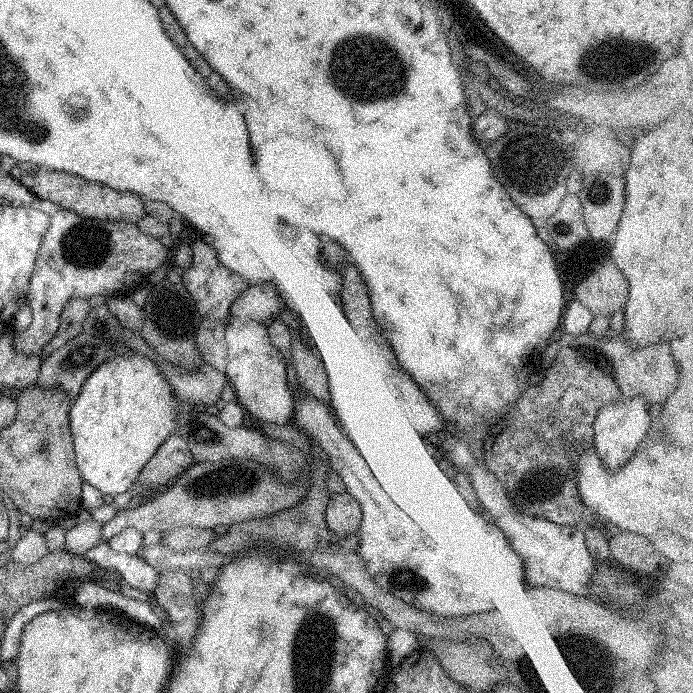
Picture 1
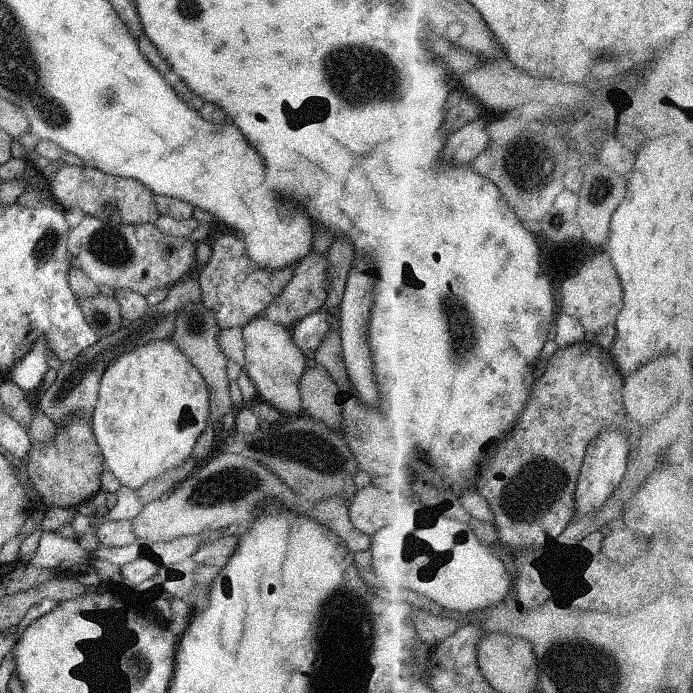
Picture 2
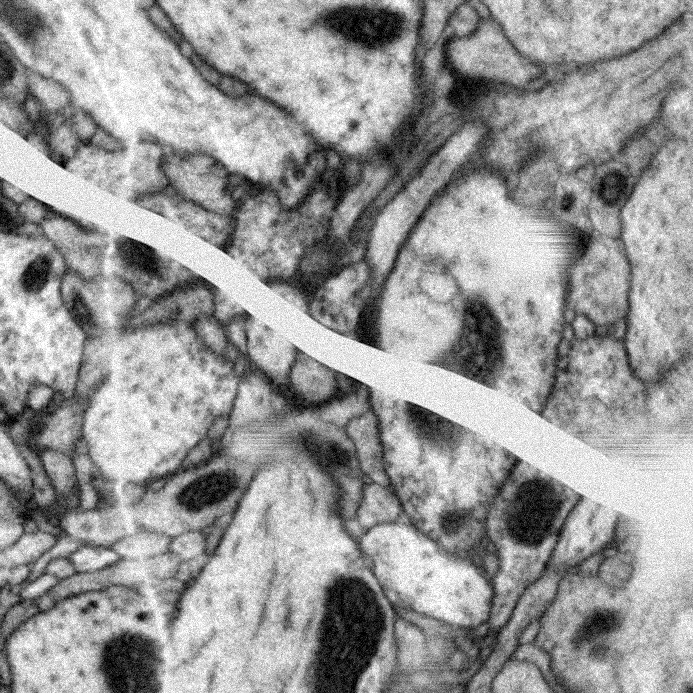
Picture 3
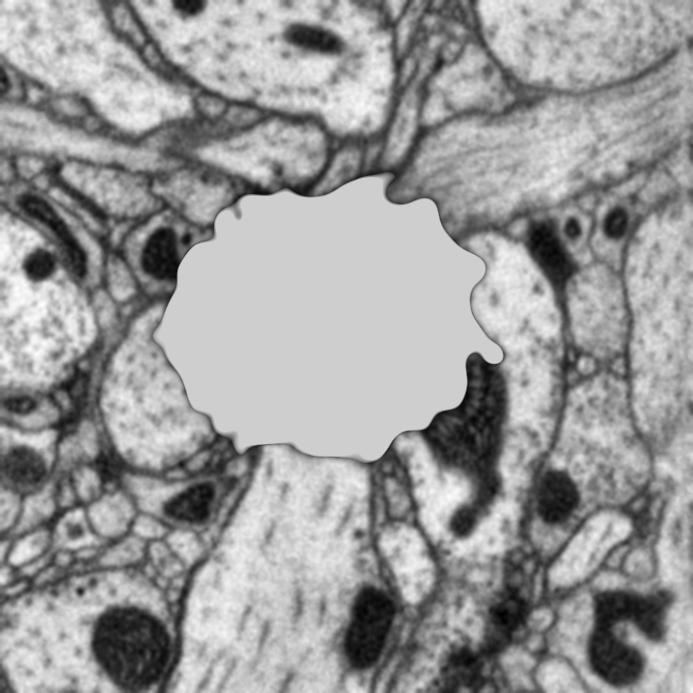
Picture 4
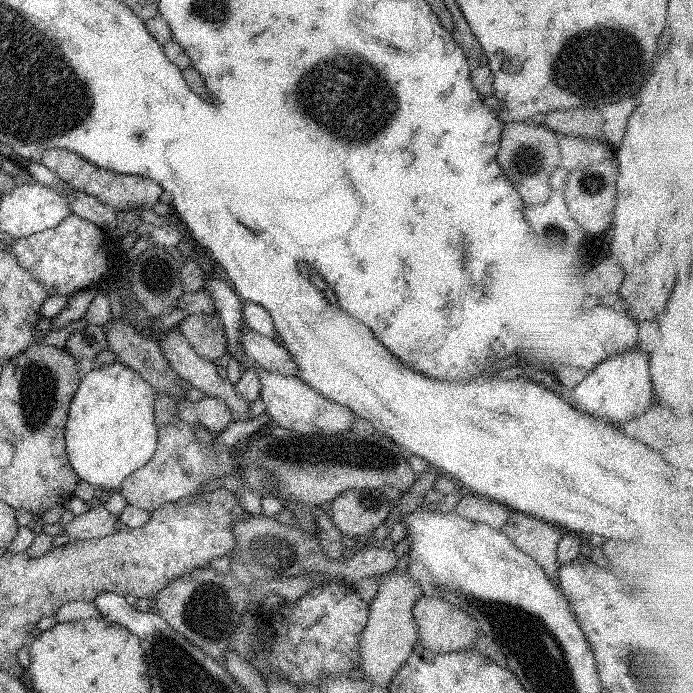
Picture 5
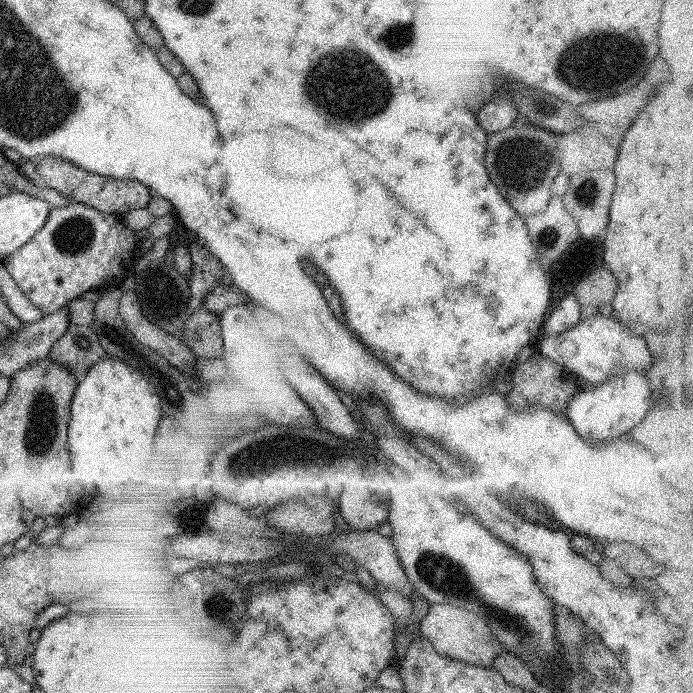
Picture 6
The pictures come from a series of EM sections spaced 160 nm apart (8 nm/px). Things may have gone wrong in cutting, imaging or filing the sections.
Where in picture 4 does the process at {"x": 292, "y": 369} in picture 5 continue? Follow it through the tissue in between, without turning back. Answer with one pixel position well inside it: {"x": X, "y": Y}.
{"x": 414, "y": 573}

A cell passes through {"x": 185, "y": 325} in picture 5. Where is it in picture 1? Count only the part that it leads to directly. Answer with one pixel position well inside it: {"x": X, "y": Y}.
{"x": 211, "y": 340}

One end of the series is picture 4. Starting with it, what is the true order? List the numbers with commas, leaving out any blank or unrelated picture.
4, 3, 2, 1, 6, 5

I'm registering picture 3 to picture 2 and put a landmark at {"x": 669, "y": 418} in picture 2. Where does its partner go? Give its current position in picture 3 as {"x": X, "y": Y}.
{"x": 677, "y": 400}

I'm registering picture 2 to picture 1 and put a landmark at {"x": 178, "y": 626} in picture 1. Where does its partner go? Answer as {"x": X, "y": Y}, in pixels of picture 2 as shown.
{"x": 190, "y": 625}

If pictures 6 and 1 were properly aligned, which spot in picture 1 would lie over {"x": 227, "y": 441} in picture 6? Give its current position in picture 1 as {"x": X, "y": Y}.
{"x": 221, "y": 450}

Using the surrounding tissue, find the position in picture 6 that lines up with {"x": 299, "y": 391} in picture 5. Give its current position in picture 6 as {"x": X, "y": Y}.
{"x": 293, "y": 391}

